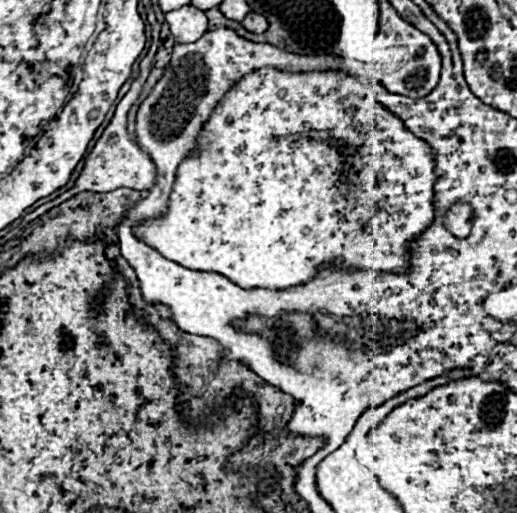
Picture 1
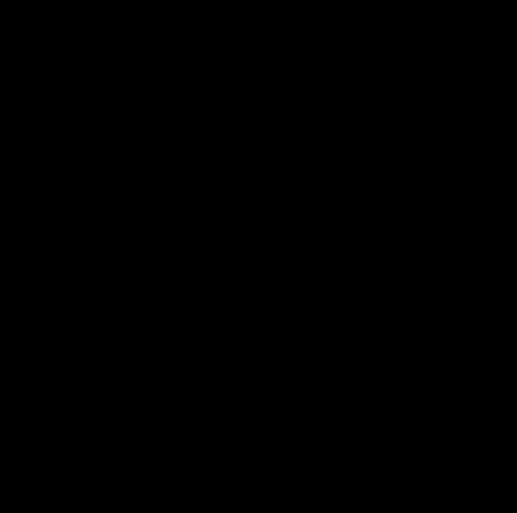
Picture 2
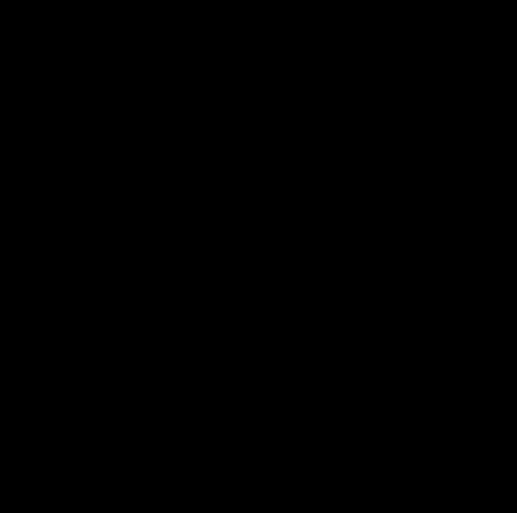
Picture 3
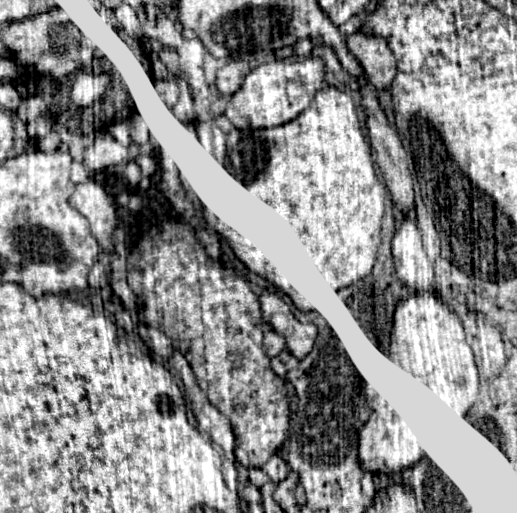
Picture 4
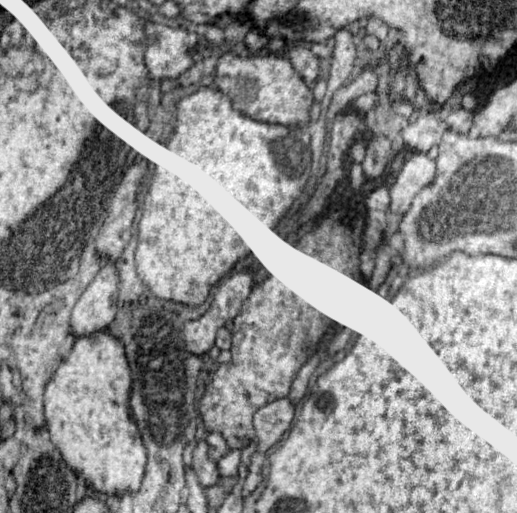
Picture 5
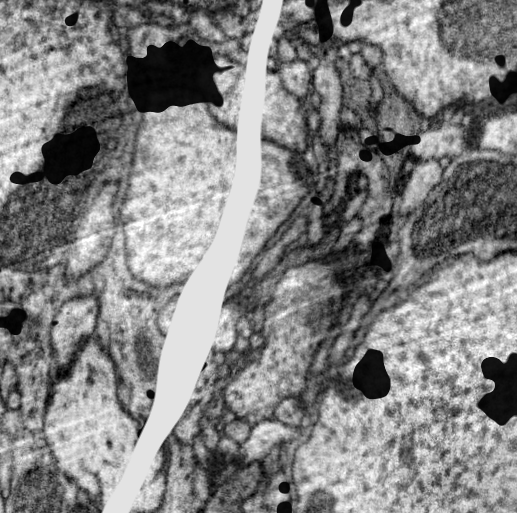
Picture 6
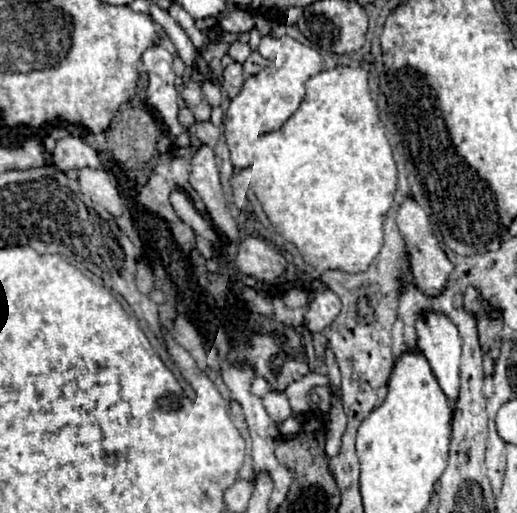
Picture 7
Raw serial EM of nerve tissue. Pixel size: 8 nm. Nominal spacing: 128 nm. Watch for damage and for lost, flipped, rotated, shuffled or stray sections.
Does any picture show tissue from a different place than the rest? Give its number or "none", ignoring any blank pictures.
1

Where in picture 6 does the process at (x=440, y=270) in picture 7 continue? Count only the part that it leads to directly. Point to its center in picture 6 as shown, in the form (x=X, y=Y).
(x=94, y=233)

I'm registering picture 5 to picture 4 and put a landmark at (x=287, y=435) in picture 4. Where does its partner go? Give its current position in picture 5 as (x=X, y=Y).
(x=205, y=429)

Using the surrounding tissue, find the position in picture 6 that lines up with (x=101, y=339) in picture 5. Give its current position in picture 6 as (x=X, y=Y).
(x=92, y=325)

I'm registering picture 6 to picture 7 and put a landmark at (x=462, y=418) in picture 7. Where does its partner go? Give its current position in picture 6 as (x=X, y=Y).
(x=43, y=430)

